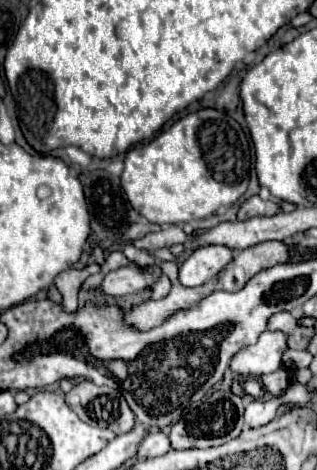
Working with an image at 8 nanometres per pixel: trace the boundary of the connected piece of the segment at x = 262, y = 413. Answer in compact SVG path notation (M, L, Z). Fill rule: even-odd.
M267 398L267 400L253 400L245 408L245 424L249 428L259 428L269 424L275 418L275 410L279 406L277 398Z

